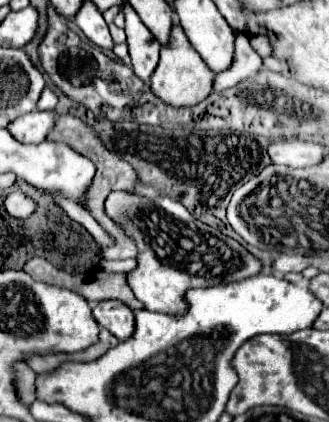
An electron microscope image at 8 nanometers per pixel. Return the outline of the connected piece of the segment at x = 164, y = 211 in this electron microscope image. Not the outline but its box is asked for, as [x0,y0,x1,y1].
[104,192,260,312]

